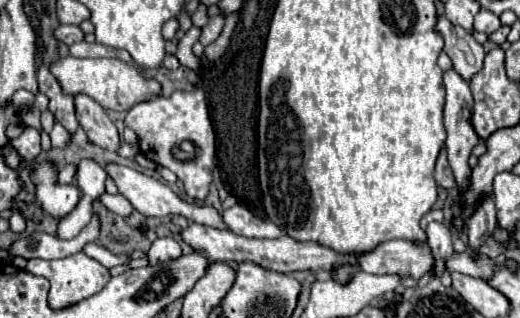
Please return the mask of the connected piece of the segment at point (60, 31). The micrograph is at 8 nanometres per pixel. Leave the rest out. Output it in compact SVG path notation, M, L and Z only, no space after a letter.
M58 25L58 29L56 29L56 39L70 47L72 43L84 41L84 33L82 33L82 29L76 27L76 25Z

